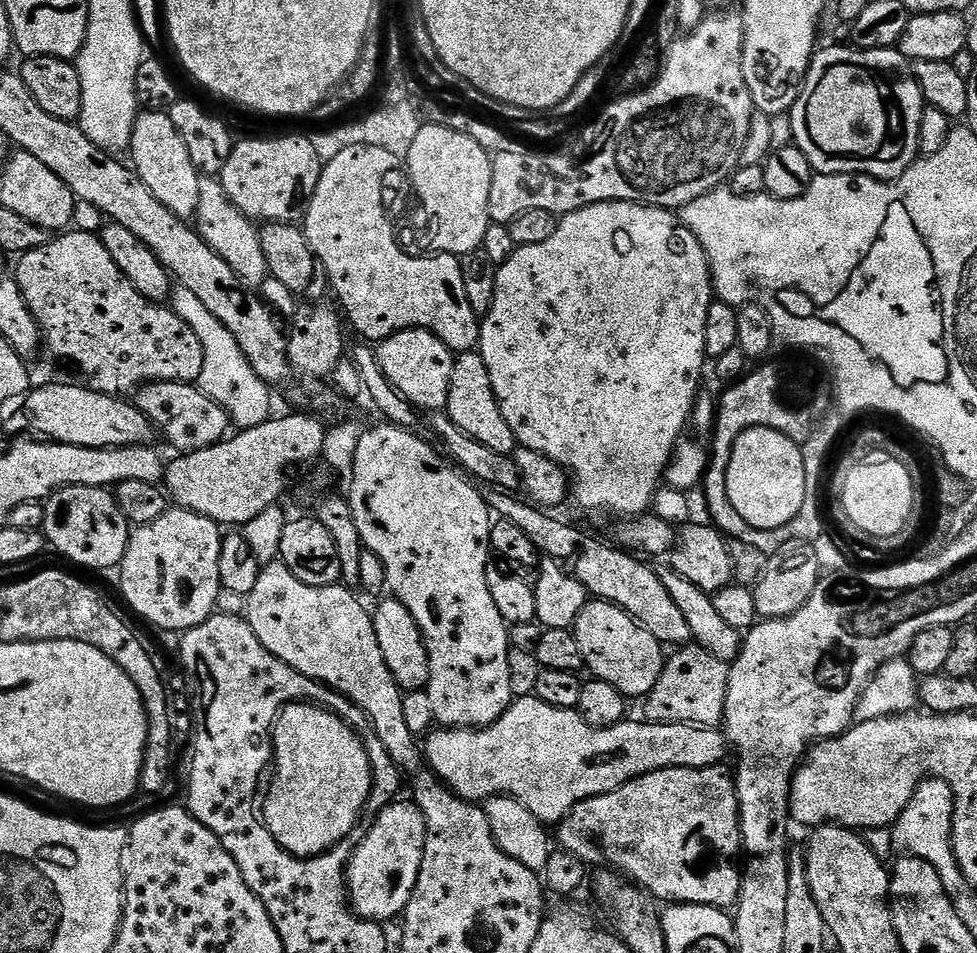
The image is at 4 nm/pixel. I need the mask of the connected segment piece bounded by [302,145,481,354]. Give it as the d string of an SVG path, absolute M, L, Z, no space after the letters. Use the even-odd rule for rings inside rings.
M351 146L335 155L332 161L320 169L318 186L302 217L304 237L308 240L323 275L324 272L328 275L328 280L340 299L339 307L347 323L356 327L360 338L368 342L379 342L404 328L425 328L434 333L447 348L452 349L453 353L471 352L480 343L481 321L470 306L470 298L466 298L466 285L462 283L459 259L443 254L411 256L400 249L397 234L388 232L384 208L380 208L382 182L386 173L401 163L400 158L379 146Z

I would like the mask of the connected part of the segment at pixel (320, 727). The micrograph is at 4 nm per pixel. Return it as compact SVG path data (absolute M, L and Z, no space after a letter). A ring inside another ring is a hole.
M293 702L284 705L280 709L280 715L276 717L274 727L270 732L270 752L274 757L276 756L276 773L271 773L267 779L270 794L266 798L266 818L268 818L268 825L272 828L272 832L279 836L283 841L283 848L290 854L295 856L321 856L322 853L330 851L338 842L342 842L342 838L346 838L350 834L350 830L358 821L360 821L360 812L366 806L368 795L372 789L372 767L370 766L370 758L366 754L364 744L360 741L360 733L353 730L348 723L342 718L338 718L330 710L320 708L317 704L310 704L307 702Z

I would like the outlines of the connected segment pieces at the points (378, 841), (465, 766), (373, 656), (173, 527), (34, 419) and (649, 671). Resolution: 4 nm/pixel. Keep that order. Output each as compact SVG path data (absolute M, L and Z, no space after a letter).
M393 802L378 814L366 838L353 850L346 869L348 899L352 911L363 920L389 922L403 913L414 894L422 854L426 846L426 822L415 802Z
M535 695L522 696L513 699L511 706L484 728L440 726L429 731L422 744L422 756L428 759L427 767L432 775L451 788L455 796L473 802L483 802L489 796L512 796L522 802L534 818L546 826L556 826L578 802L612 792L642 774L667 768L715 768L727 752L729 755L728 737L719 727L706 728L699 722L643 723L628 718L609 728L595 728L580 717L579 711L555 708L537 700Z
M279 562L265 564L260 569L258 580L252 593L246 597L246 619L248 625L258 634L258 642L274 654L286 666L298 670L306 678L325 684L346 698L354 701L359 708L368 715L373 730L382 738L382 746L390 754L390 758L401 769L407 770L418 760L418 738L406 726L406 717L402 711L404 693L398 682L394 682L394 674L390 674L390 666L386 666L386 658L382 658L382 646L378 646L378 634L374 634L372 612L360 605L353 589L341 586L339 583L315 588L306 586L306 582L298 582L287 566Z
M169 507L167 512L162 514L162 518L158 518L149 524L139 525L128 537L128 549L124 555L124 560L118 565L118 573L120 572L120 592L124 595L124 600L141 616L144 620L149 620L156 628L165 628L168 632L176 632L175 634L183 634L194 626L198 626L202 622L209 620L217 611L216 599L221 590L219 582L219 558L220 545L222 541L221 525L211 520L210 517L203 516L200 513L190 512L187 508Z
M44 384L41 388L33 387L23 397L24 412L9 418L9 430L12 434L20 434L23 428L29 428L32 431L29 433L57 444L87 448L125 448L131 444L153 443L153 426L146 414L136 408L135 403L128 401L127 404L127 399L107 396L80 384Z
M592 598L578 614L574 631L578 650L582 650L584 668L592 671L595 679L610 682L610 686L614 686L614 690L621 692L625 698L644 698L654 690L664 669L666 648L630 613L623 612L617 604Z

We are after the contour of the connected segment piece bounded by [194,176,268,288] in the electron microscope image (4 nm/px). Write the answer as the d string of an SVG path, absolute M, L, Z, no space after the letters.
M201 177L194 226L207 245L230 265L247 287L258 288L268 278L259 227L230 202L217 177Z

